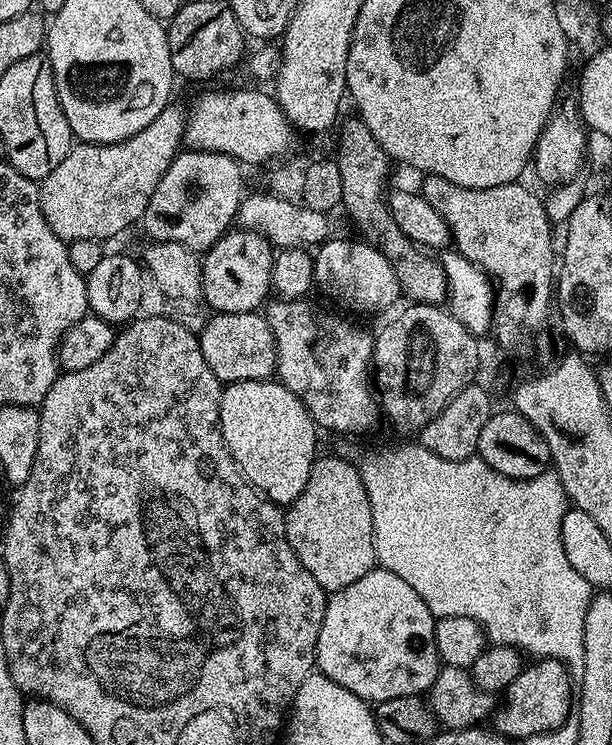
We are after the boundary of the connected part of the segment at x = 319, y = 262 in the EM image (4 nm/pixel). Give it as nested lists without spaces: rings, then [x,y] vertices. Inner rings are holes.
[[[329,238],[315,249],[313,260],[315,262],[315,283],[320,285],[330,294],[342,301],[356,306],[362,310],[380,310],[392,305],[397,298],[401,297],[400,283],[394,274],[391,262],[380,253],[374,244],[365,242],[363,239],[335,240]]]

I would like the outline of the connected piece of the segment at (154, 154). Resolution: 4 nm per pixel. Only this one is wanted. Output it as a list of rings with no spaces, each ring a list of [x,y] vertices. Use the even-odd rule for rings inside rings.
[[[176,103],[166,105],[146,130],[138,130],[138,134],[122,142],[77,143],[50,170],[48,177],[39,181],[42,214],[58,238],[65,242],[78,238],[108,242],[111,236],[143,221],[146,206],[150,206],[150,198],[158,182],[162,182],[162,174],[166,174],[184,142],[186,108]]]

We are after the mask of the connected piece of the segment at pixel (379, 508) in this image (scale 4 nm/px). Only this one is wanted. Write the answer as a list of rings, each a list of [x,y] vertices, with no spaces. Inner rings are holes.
[[[419,442],[408,444],[405,448],[392,448],[389,452],[372,452],[369,456],[364,456],[361,460],[358,460],[358,467],[360,469],[362,482],[366,486],[366,494],[370,498],[370,506],[372,507],[372,517],[374,518],[374,542],[376,543],[376,559],[379,567],[385,568],[387,572],[398,574],[398,578],[402,578],[407,584],[414,586],[414,594],[418,594],[422,598],[422,602],[426,602],[426,606],[434,614],[474,618],[474,622],[478,622],[482,625],[485,637],[487,637],[492,644],[511,644],[532,658],[555,658],[561,660],[573,677],[578,678],[582,674],[582,670],[584,669],[584,627],[586,626],[586,610],[592,601],[594,589],[592,585],[586,582],[586,578],[582,578],[582,574],[578,574],[578,570],[574,570],[574,566],[570,566],[570,561],[566,559],[566,550],[562,550],[562,534],[560,533],[562,530],[562,518],[568,513],[570,501],[568,495],[564,493],[562,482],[556,476],[555,471],[549,470],[543,472],[542,474],[535,476],[532,480],[511,480],[506,474],[498,474],[498,470],[494,470],[482,459],[447,460],[446,458],[438,458],[438,454],[426,450],[423,444]]]

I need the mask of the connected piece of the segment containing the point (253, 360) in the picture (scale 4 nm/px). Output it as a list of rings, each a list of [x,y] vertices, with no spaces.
[[[218,312],[209,315],[204,329],[199,329],[202,358],[206,358],[206,366],[214,370],[225,385],[251,380],[266,380],[276,370],[276,343],[274,334],[268,325],[267,315],[255,312]]]

